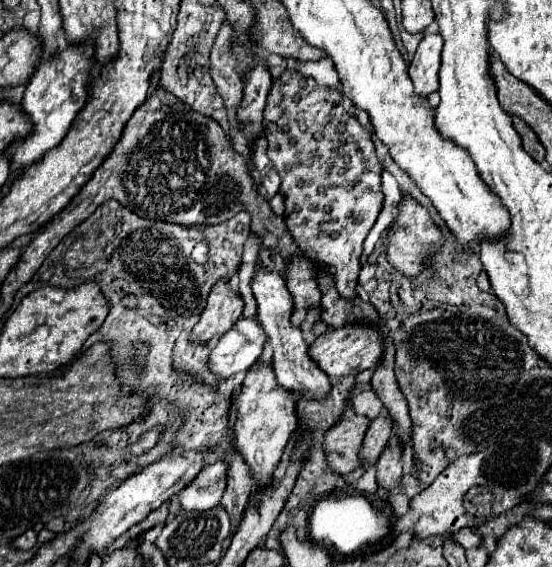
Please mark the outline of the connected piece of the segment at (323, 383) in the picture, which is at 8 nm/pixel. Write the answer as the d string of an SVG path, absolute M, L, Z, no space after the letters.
M259 268L251 282L253 296L257 300L257 318L261 326L265 328L269 336L269 344L273 346L273 366L277 374L277 382L283 388L289 388L293 392L299 392L305 398L321 398L331 390L327 374L315 364L315 360L309 356L309 344L303 340L301 328L291 324L293 314L293 296L289 294L285 286L283 274L275 270L263 270Z

